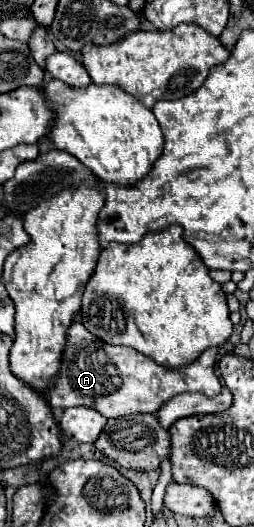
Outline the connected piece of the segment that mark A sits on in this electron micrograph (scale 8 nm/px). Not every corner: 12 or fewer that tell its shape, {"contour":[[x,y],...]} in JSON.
{"contour":[[67,330],[53,410],[157,412],[181,392],[215,396],[219,350],[165,368]]}

